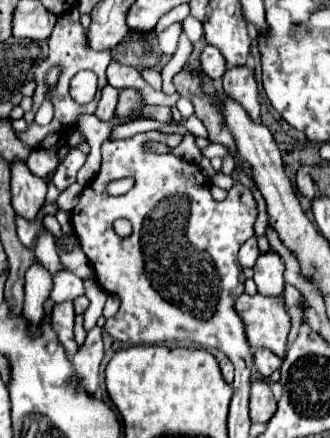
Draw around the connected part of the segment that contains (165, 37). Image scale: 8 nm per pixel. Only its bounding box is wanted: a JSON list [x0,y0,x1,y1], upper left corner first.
[158,23,180,55]

